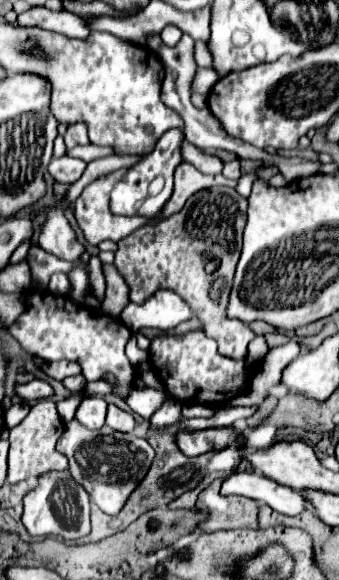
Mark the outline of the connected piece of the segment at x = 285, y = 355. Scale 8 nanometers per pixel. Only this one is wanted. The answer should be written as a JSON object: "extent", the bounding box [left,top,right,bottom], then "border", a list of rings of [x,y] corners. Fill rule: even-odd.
{"extent":[232,342,300,406],"border":[[[290,342],[286,346],[280,348],[272,348],[262,364],[260,364],[260,372],[254,376],[252,380],[252,388],[248,396],[238,396],[238,400],[232,402],[232,406],[252,406],[252,404],[262,404],[270,392],[270,388],[280,384],[280,376],[284,372],[284,368],[300,354],[300,346]]]}

